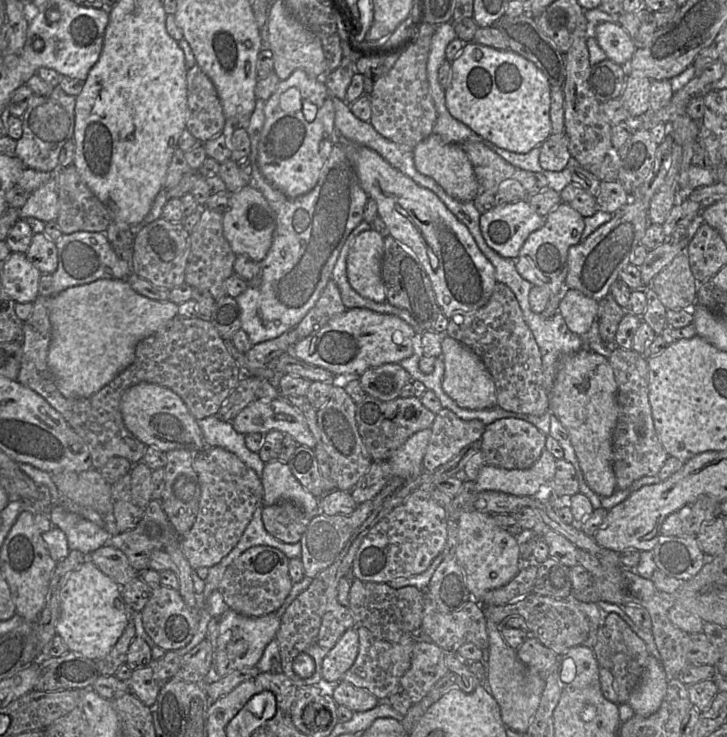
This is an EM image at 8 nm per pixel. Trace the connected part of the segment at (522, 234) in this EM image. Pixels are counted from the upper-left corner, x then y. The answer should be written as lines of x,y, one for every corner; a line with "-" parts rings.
527,200
495,206
480,216
480,230
485,242
506,259
517,259
528,236
544,225
545,217
538,215

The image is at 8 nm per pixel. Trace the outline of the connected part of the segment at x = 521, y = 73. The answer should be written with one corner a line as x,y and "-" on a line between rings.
466,43
451,61
445,101
453,118
496,147
509,152
527,154
540,147
552,134
551,86
532,62
511,50

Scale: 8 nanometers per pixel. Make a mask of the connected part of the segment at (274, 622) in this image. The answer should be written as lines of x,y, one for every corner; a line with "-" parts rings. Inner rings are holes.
232,609
223,613
218,618
216,647
213,651
212,667
206,675
206,682
217,681
237,669
255,667
267,644
275,638
280,621
280,617
275,612
260,617
248,617

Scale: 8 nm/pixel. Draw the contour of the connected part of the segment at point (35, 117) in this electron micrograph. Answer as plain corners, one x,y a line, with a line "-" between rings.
57,85
48,96
33,94
21,117
23,133
16,143
15,155
25,167
42,172
57,171
59,155
66,142
74,137
76,97
66,94

